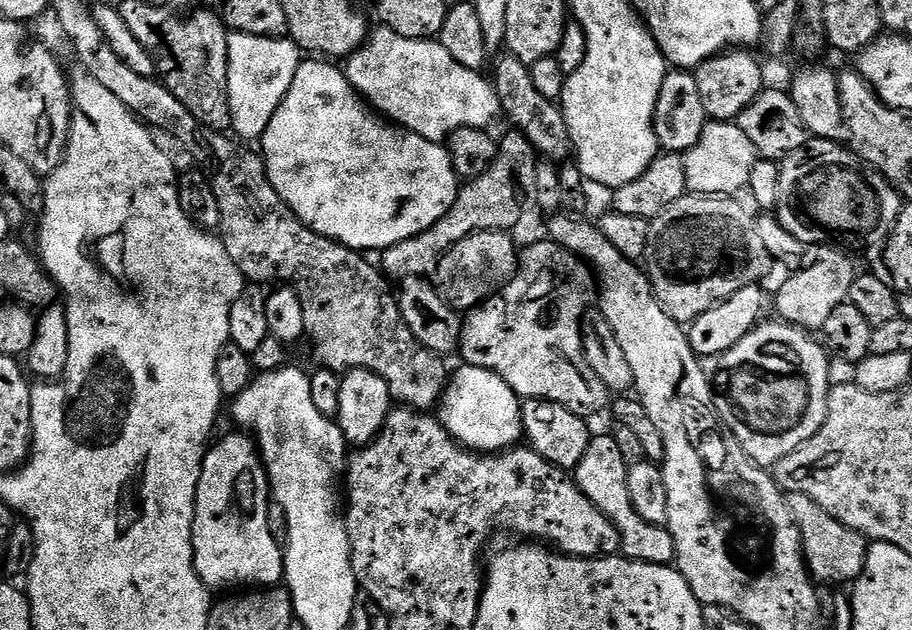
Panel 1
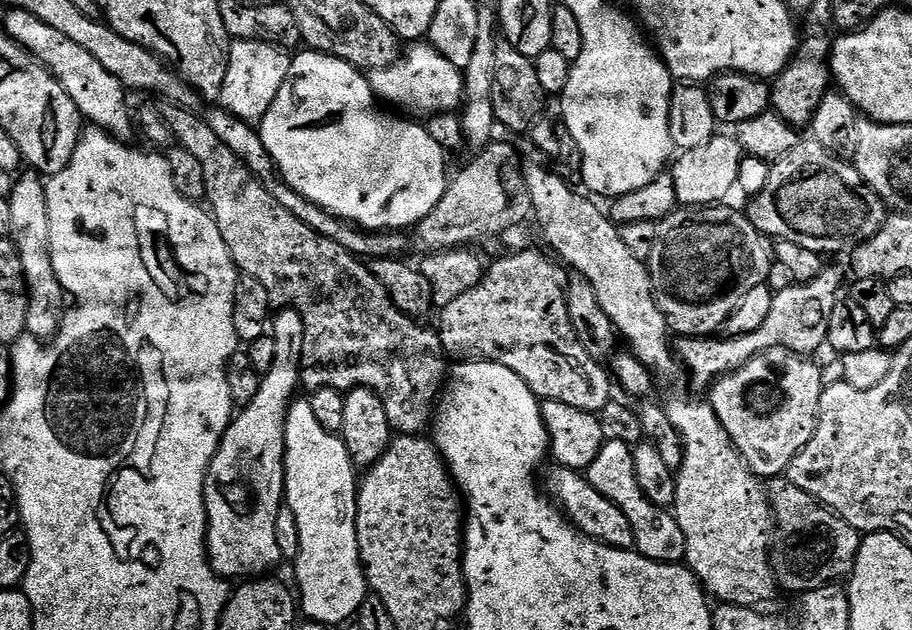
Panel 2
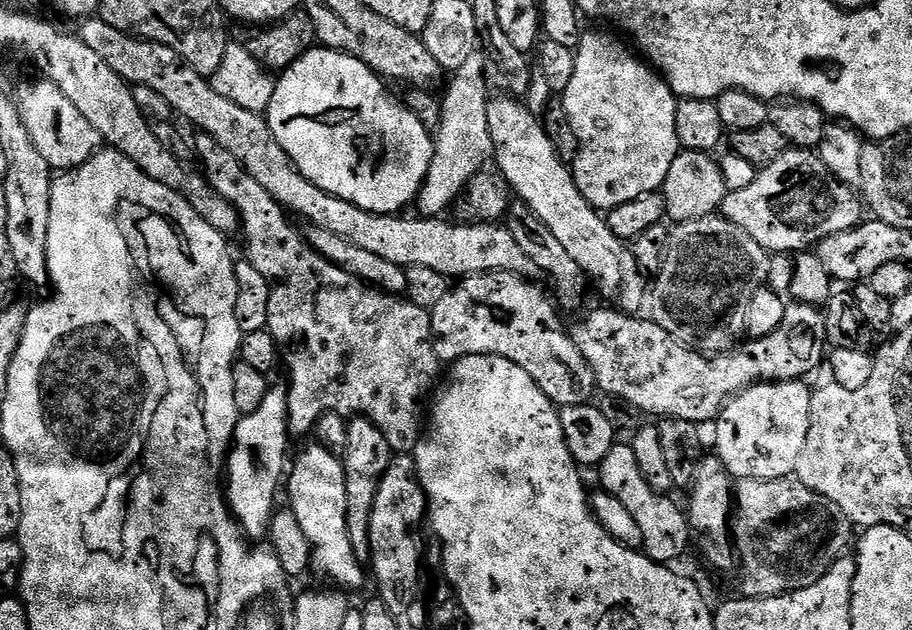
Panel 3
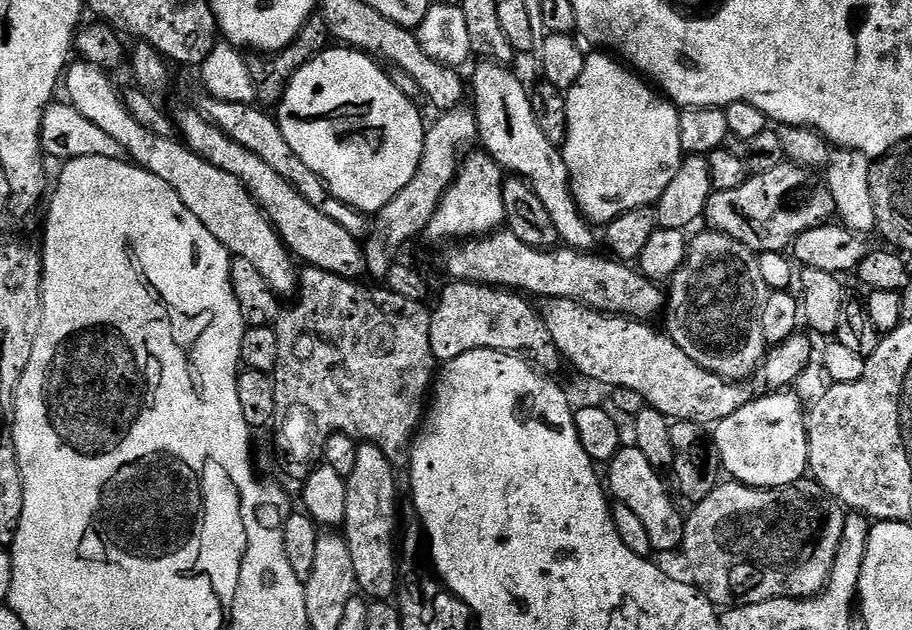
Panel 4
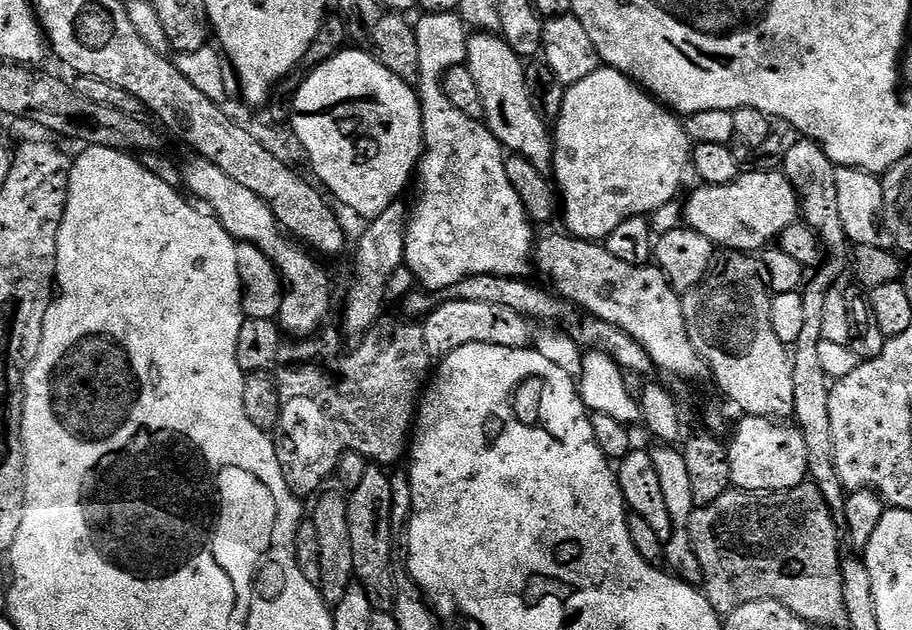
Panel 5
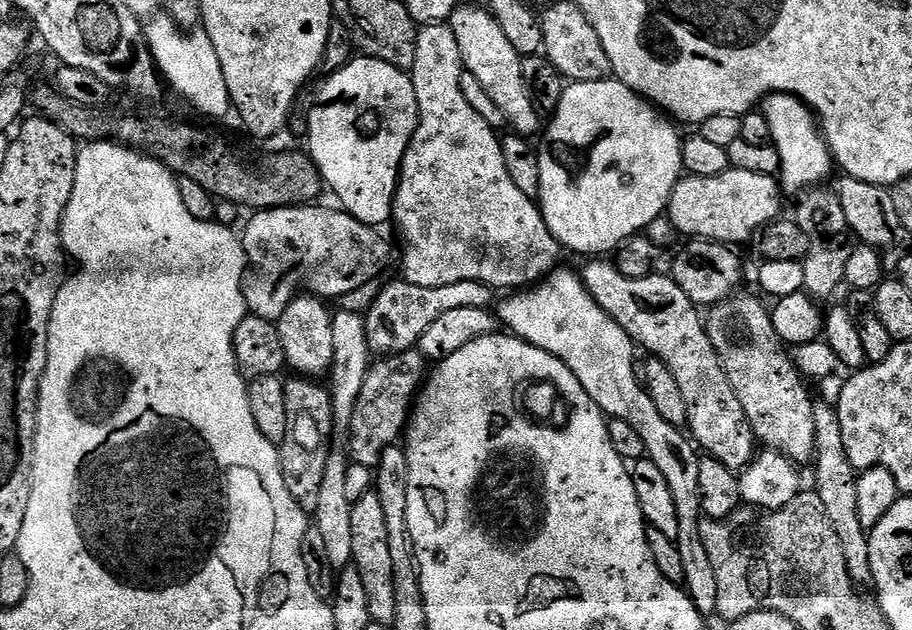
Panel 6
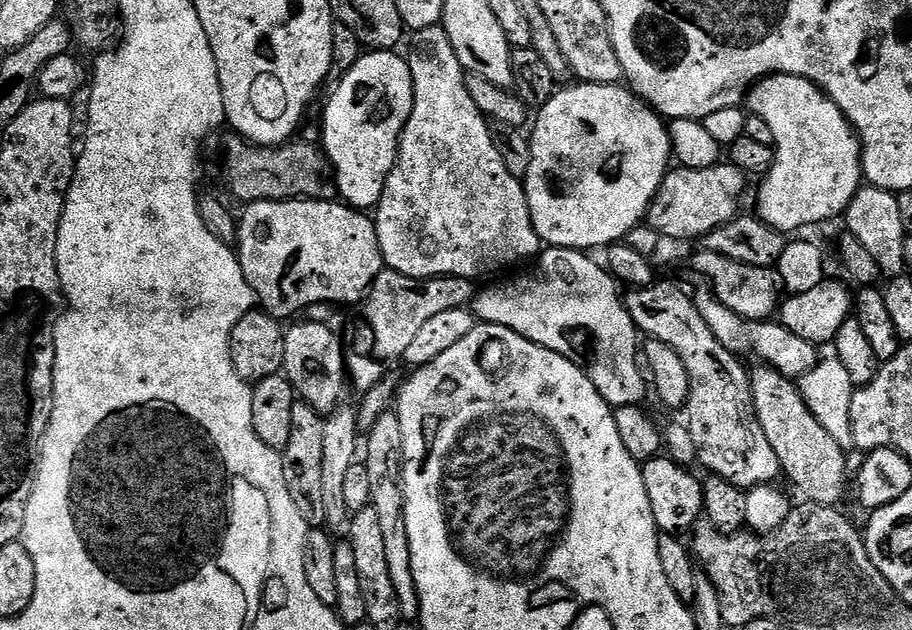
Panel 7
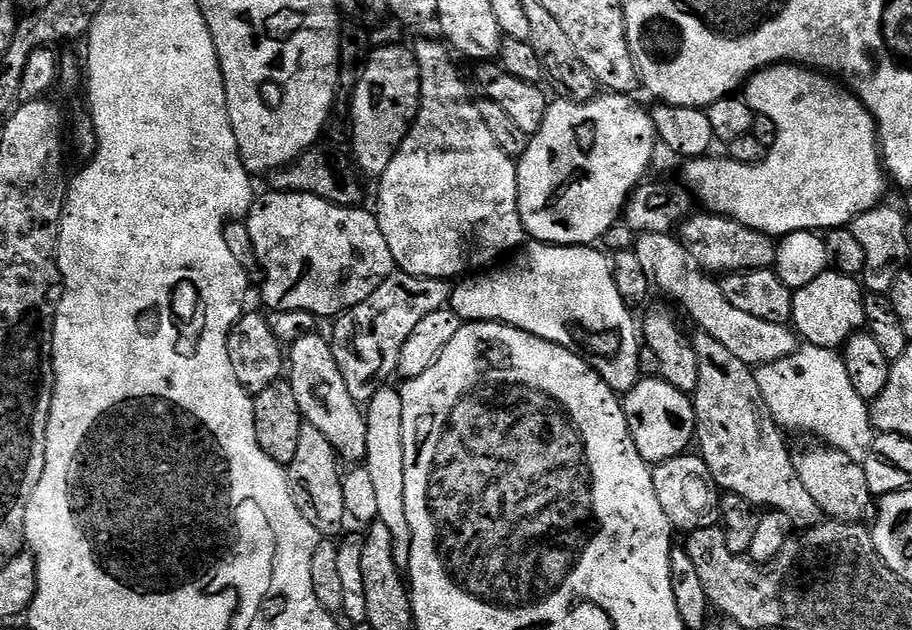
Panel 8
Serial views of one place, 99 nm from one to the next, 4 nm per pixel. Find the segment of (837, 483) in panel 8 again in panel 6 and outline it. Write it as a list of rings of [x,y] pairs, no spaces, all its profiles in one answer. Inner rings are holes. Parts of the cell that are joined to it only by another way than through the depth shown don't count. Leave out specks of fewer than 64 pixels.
[[[737,291],[727,296],[720,304],[711,305],[707,309],[708,337],[726,370],[726,378],[730,386],[734,386],[734,394],[738,394],[738,402],[742,402],[742,410],[746,410],[746,418],[757,441],[765,449],[781,452],[797,466],[811,465],[816,454],[816,431],[812,410],[814,396],[808,393],[809,385],[805,377],[797,370],[789,349],[774,330],[769,305],[767,303],[764,305],[758,297],[744,291]]]

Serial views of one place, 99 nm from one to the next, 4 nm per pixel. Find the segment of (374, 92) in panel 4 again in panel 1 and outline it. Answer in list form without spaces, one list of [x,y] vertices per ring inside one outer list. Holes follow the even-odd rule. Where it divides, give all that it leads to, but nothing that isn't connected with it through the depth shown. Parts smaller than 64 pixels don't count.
[[[308,58],[298,66],[293,84],[278,106],[277,112],[273,115],[273,120],[266,126],[262,137],[264,169],[268,171],[268,181],[274,186],[278,195],[284,199],[286,206],[290,206],[292,213],[310,230],[314,230],[331,240],[337,240],[338,243],[345,244],[347,248],[352,248],[361,254],[372,254],[368,252],[380,254],[385,248],[393,248],[395,244],[401,244],[403,240],[409,240],[433,228],[452,209],[454,202],[460,197],[462,184],[457,177],[452,159],[444,144],[435,144],[418,134],[407,132],[405,128],[401,128],[377,114],[369,107],[364,97],[352,87],[347,75],[341,69],[339,72],[332,64],[335,63],[325,62],[320,58]]]

